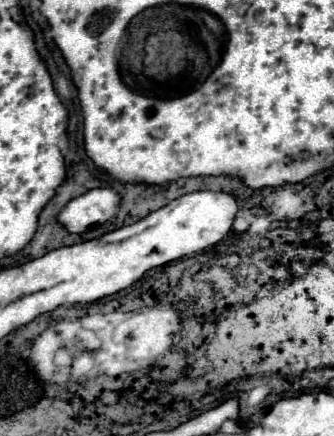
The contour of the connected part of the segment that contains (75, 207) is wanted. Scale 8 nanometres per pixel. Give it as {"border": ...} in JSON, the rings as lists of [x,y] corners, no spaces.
{"border":[[[94,188],[62,208],[58,220],[68,232],[84,232],[88,226],[108,222],[120,206],[120,194],[112,188]]]}

